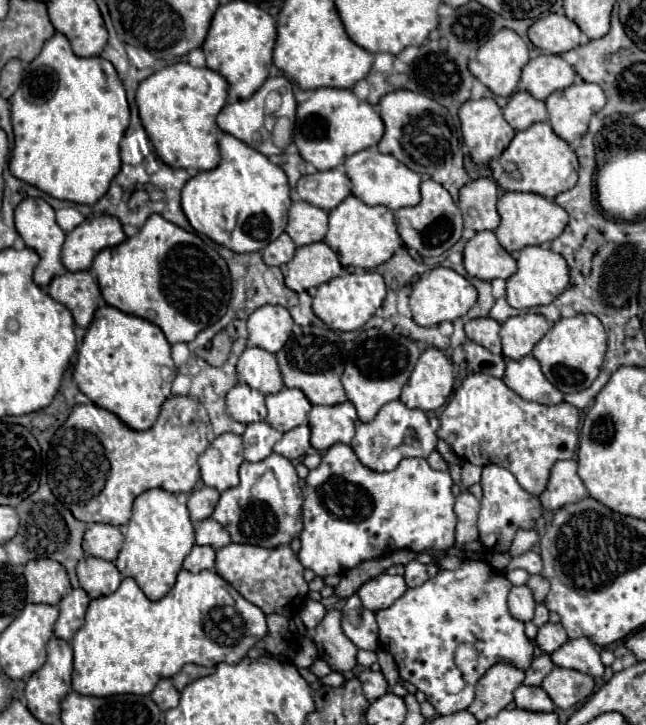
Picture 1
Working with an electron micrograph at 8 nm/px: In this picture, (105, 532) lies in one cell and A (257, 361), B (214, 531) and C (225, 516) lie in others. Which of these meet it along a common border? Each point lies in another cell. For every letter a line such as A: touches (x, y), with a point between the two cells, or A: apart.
A: apart
B: apart
C: apart

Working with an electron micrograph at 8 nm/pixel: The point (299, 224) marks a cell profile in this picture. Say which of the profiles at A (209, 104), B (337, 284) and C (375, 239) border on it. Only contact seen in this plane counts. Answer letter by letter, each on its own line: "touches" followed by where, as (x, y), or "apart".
A: apart
B: apart
C: touches (328, 225)

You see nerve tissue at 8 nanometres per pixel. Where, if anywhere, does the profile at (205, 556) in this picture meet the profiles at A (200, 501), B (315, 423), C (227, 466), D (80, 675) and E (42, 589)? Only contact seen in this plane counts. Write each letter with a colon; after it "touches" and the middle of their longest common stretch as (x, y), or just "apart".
A: apart
B: apart
C: apart
D: touches (197, 572)
E: apart

